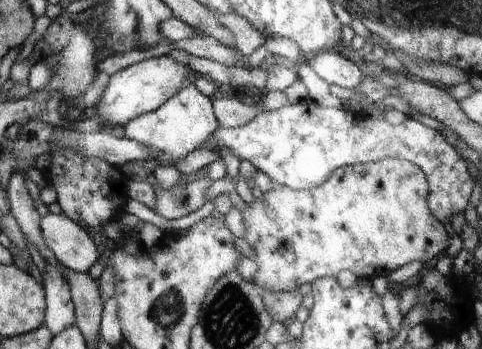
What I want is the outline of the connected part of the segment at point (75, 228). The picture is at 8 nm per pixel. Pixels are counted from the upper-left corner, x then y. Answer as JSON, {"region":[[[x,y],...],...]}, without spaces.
{"region":[[[49,212],[42,216],[40,231],[46,247],[64,268],[88,272],[98,261],[98,249],[90,235],[67,215]]]}

